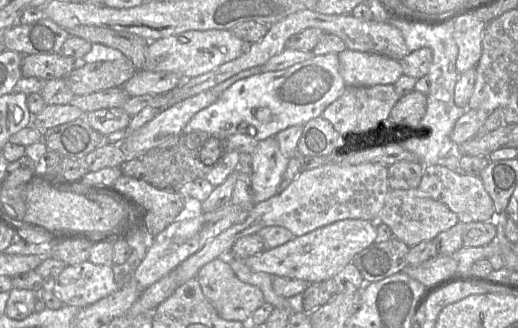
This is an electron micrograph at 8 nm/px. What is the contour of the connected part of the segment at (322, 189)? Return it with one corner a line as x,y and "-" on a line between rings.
365,163
341,166
327,164
311,170
301,171
291,184
270,199
256,203
246,220
234,224
211,239
206,245
188,257
175,268
178,287
197,276
198,271
210,261
228,257
232,246
242,237
258,233
267,226
282,226
294,236
302,236
320,227
344,219
378,221
384,206
388,185
388,167
380,164

